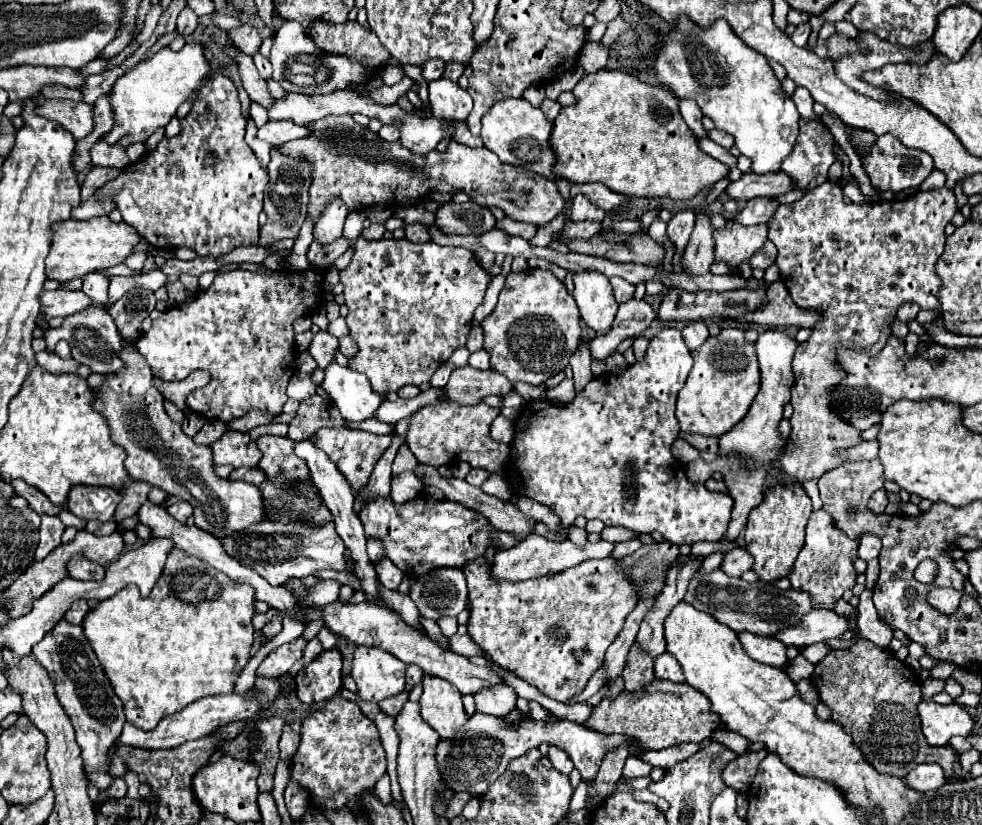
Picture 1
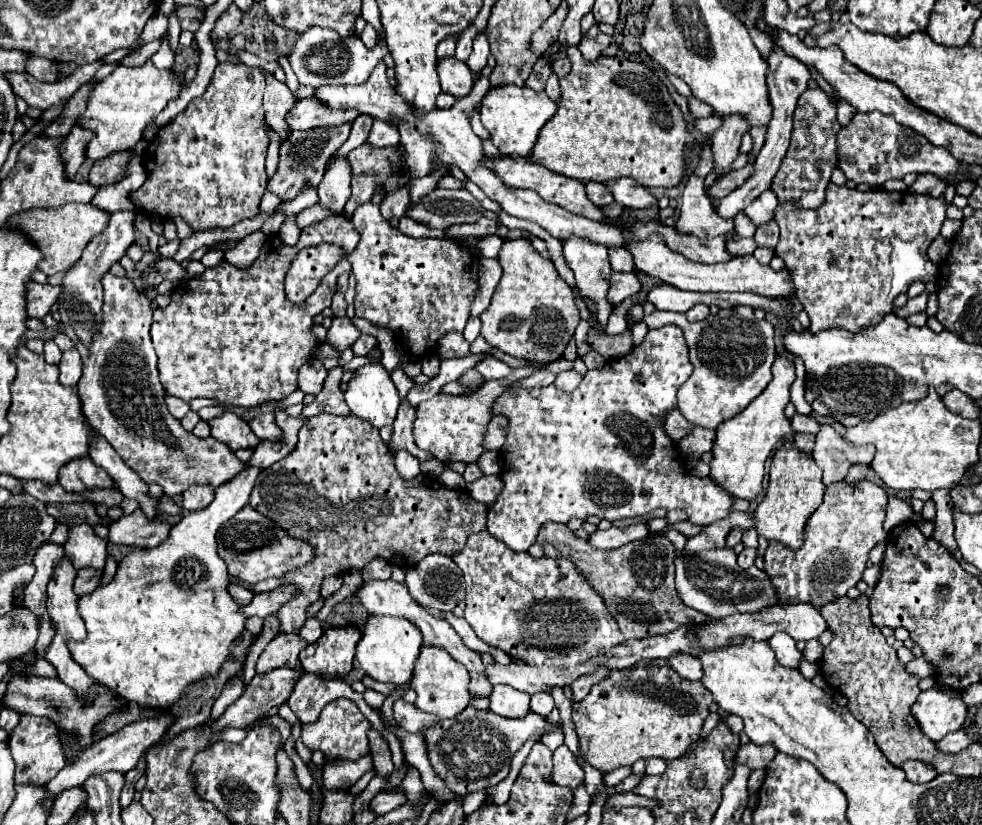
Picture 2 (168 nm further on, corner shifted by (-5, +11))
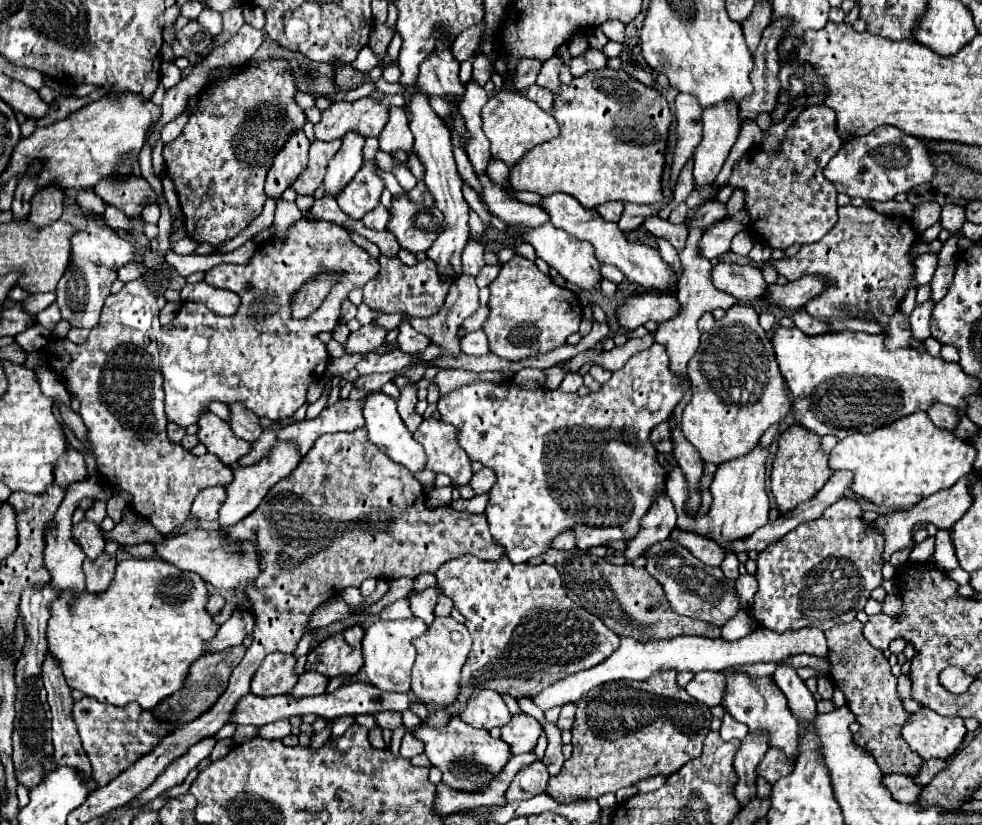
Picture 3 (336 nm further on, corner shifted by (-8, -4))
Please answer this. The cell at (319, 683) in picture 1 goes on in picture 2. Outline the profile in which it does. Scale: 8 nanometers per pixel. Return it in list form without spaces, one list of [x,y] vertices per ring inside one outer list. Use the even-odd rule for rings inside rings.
[[[356,626],[328,628],[314,644],[300,652],[300,666],[308,674],[344,678],[352,670],[352,658],[358,640],[360,630]]]

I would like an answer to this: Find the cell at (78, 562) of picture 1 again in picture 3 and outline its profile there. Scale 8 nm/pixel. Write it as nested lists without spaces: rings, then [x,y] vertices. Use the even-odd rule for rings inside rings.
[[[87,519],[73,525],[73,539],[79,543],[83,553],[91,561],[97,559],[105,549],[105,537],[103,537],[99,525],[95,525],[95,523],[87,521]]]

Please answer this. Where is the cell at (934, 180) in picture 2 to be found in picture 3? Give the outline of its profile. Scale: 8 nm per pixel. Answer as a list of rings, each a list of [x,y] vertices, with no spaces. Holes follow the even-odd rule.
[[[921,203],[921,205],[917,205],[917,209],[913,213],[915,231],[919,231],[919,235],[921,235],[927,227],[931,227],[939,221],[939,215],[941,215],[939,203]]]

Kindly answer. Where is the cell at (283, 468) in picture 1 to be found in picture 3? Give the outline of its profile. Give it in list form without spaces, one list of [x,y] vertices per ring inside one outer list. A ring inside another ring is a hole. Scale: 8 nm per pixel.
[[[243,403],[229,405],[229,425],[239,439],[245,439],[249,443],[253,443],[261,435],[259,417],[253,411],[247,411]]]

